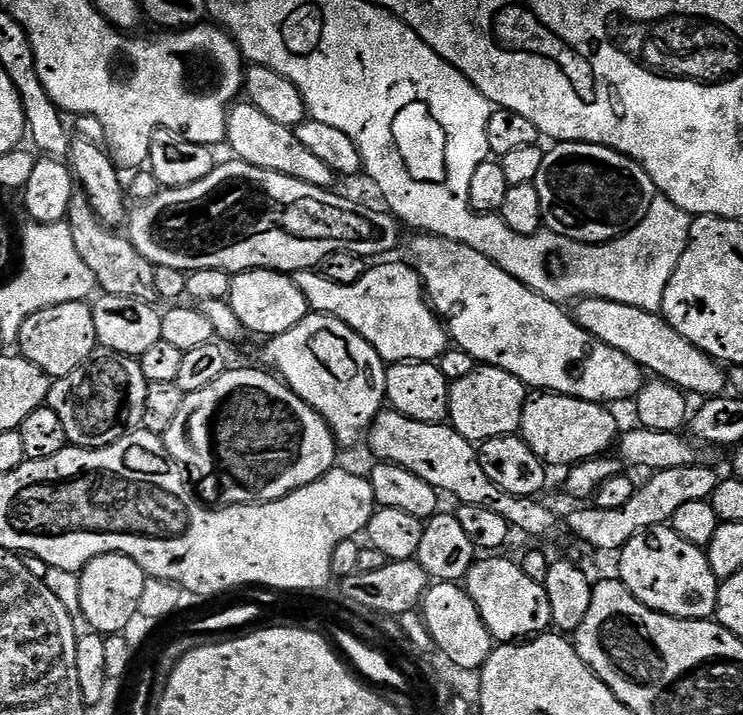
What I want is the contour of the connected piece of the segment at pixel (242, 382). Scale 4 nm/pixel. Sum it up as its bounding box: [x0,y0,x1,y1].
[162,367,338,506]

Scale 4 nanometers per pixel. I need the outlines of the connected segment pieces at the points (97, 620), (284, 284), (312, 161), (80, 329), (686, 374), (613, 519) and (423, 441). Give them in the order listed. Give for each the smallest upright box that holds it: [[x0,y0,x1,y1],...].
[[79,554,146,634],[227,268,310,338],[227,102,338,189],[18,300,97,378],[570,296,725,398],[568,464,721,553],[366,410,556,536]]

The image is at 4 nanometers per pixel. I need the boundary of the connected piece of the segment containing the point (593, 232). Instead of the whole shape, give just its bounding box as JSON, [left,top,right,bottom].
[535,142,658,244]

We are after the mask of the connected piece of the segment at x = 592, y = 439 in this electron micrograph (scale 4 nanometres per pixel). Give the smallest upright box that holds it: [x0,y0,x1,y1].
[519,394,621,466]

